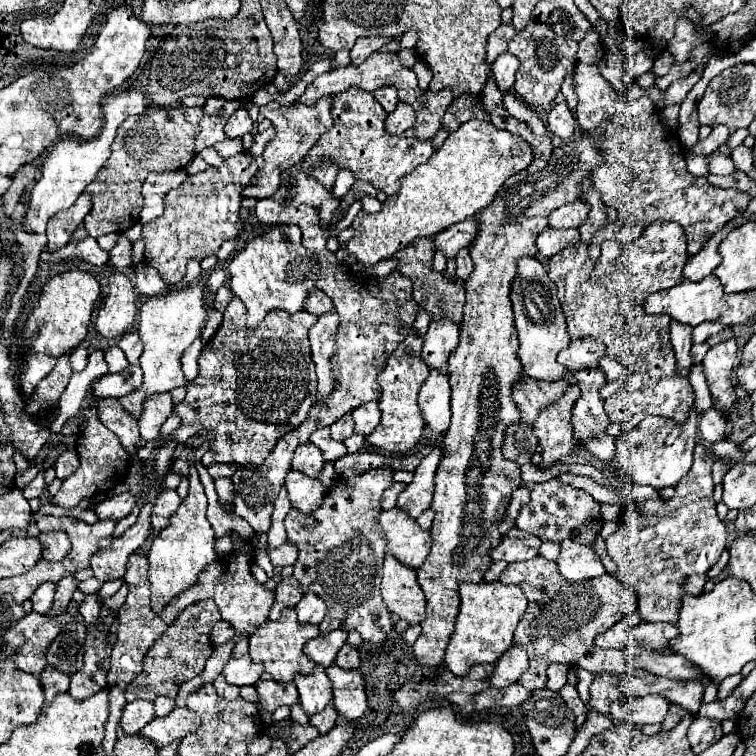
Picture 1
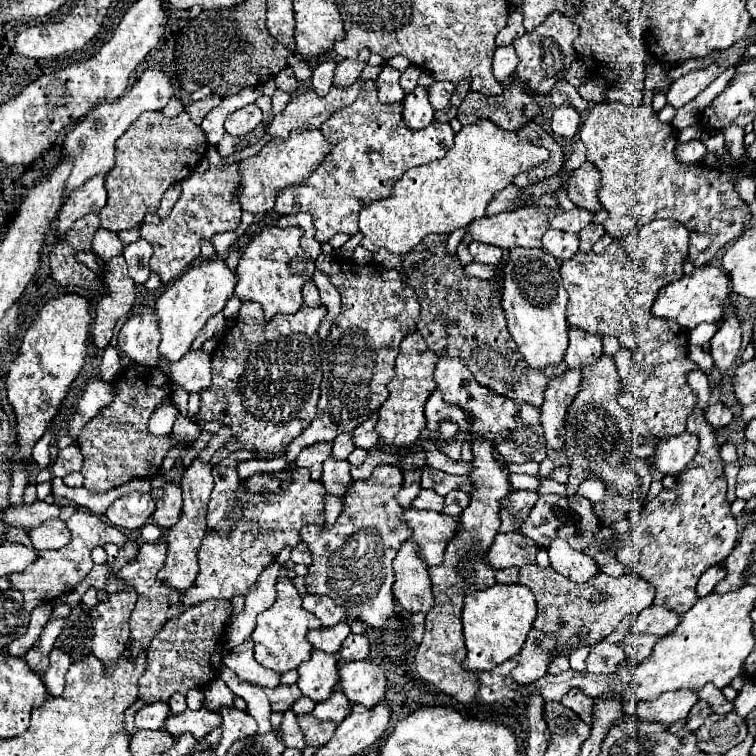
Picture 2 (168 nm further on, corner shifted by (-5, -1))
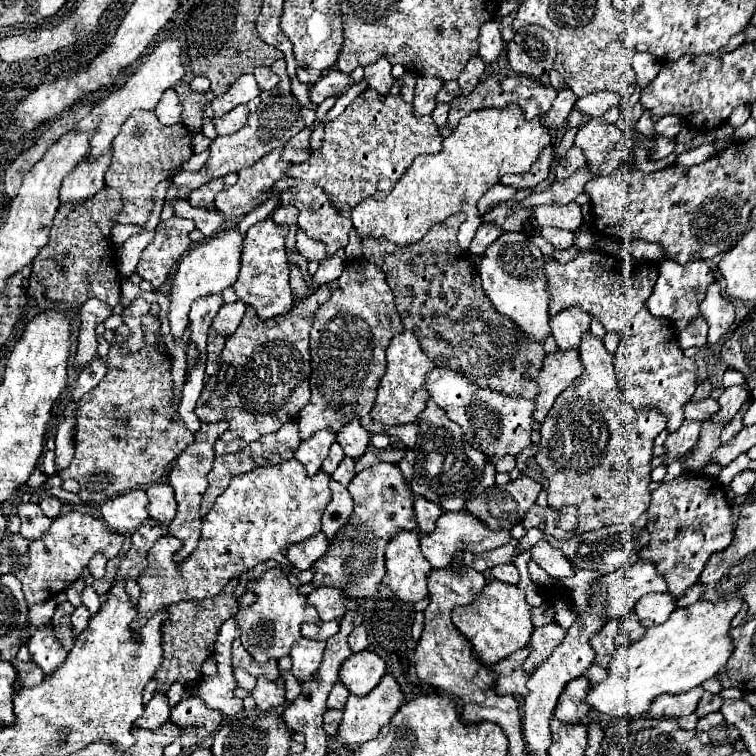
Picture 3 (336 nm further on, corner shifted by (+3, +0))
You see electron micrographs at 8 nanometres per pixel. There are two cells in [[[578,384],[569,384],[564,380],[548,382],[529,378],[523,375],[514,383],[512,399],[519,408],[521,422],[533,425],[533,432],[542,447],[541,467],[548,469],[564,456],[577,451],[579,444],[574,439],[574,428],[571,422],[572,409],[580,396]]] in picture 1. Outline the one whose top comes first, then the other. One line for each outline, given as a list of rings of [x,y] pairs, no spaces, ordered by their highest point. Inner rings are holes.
[[[527,375],[520,377],[514,383],[512,399],[519,408],[521,422],[533,425],[539,410],[559,400],[567,386],[568,382],[564,380],[548,382],[529,378]]]
[[[577,383],[569,384],[559,400],[539,410],[533,422],[533,432],[542,447],[542,468],[552,467],[564,456],[570,456],[579,448],[579,444],[574,439],[571,416],[574,403],[580,393]]]

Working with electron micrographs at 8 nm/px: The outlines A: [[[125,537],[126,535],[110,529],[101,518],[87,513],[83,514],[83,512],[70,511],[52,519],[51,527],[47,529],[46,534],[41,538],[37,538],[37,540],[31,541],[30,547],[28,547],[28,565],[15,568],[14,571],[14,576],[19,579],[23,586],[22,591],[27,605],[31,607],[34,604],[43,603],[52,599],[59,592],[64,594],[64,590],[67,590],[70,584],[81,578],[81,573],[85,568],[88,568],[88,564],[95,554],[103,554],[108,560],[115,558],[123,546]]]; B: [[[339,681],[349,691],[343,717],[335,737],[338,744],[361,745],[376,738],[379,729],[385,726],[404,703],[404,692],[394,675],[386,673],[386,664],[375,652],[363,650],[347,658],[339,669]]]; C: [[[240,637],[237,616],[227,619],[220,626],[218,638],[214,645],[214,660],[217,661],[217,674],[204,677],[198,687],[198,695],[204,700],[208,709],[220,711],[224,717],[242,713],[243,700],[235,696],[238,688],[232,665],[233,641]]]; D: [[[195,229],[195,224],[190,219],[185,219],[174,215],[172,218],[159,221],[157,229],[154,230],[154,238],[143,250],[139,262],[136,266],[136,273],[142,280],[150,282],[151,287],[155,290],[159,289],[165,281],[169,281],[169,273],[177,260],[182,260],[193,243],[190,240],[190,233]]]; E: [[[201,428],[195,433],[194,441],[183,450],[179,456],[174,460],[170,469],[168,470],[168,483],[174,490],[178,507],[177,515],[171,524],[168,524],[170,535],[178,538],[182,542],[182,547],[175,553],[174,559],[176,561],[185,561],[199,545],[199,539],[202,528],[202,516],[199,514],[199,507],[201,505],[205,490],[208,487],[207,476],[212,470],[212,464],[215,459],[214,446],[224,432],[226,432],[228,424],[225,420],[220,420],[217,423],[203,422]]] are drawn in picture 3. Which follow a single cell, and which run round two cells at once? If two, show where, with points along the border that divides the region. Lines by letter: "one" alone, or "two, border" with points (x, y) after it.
A: one
B: two, border (385, 672), (365, 695), (350, 693)
C: one
D: one
E: one

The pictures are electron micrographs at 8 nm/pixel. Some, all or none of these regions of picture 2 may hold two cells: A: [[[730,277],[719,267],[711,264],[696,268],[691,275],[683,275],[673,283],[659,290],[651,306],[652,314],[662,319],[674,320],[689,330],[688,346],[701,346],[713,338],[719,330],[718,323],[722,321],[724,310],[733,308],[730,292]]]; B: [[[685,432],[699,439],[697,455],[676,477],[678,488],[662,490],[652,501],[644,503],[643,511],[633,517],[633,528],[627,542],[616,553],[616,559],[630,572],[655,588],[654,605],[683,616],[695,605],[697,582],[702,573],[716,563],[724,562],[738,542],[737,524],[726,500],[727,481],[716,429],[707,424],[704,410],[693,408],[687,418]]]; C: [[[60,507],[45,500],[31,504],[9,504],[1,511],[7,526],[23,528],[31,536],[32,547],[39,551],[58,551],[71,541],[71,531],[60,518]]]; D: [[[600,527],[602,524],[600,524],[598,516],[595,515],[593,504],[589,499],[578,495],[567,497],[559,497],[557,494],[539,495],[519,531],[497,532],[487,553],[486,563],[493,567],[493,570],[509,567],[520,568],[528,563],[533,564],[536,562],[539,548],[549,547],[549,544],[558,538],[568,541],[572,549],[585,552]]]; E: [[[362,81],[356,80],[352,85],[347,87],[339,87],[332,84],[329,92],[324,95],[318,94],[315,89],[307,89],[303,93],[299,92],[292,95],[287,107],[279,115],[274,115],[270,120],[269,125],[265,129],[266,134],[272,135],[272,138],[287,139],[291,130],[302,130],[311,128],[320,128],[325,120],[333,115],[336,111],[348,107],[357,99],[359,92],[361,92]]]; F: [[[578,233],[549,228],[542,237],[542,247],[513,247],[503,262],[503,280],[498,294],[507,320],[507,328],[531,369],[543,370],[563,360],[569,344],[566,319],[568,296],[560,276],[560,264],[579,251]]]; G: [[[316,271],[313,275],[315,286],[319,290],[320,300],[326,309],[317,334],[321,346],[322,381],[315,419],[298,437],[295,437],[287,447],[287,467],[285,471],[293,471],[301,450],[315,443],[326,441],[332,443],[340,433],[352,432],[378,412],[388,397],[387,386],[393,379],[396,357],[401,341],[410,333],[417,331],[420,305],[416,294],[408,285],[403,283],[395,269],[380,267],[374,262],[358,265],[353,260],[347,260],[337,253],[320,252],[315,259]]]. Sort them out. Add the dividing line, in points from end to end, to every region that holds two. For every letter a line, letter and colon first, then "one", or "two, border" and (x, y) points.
A: two, border (717, 324), (704, 321), (689, 330)
B: one
C: two, border (59, 518), (47, 518), (28, 531)
D: two, border (519, 531), (529, 538), (539, 547)
E: one
F: two, border (540, 249), (545, 250), (560, 263)
G: two, border (316, 270), (326, 274), (338, 291), (341, 303), (338, 315), (322, 342)

